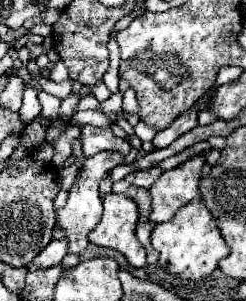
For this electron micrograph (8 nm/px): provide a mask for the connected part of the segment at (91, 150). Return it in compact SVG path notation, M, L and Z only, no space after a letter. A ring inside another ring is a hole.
M91 125L81 127L79 141L81 141L85 157L93 157L101 151L119 151L119 153L127 155L129 149L131 149L129 141L115 137L111 129L97 129L97 127L91 127Z

